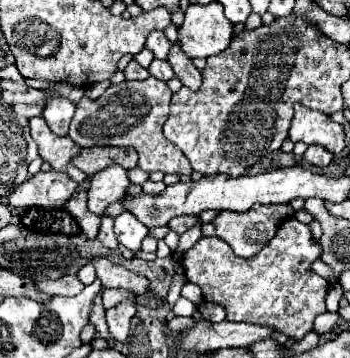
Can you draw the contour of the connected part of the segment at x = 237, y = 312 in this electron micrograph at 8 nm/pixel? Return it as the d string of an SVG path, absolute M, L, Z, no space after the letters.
M296 218L284 220L276 236L252 258L236 258L224 240L200 238L182 258L184 274L202 288L208 302L226 308L226 320L268 326L280 334L302 340L314 324L314 318L326 312L324 298L328 280L314 274L310 264L320 258L320 244L310 238L308 224Z

